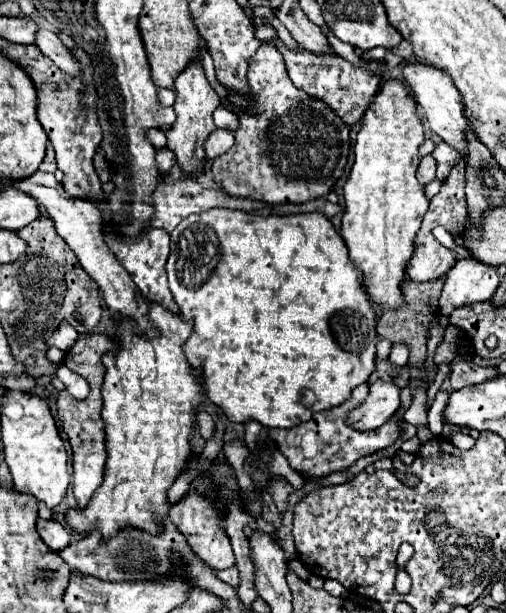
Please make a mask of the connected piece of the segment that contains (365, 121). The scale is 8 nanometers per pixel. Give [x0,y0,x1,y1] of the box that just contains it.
[340,81,428,309]

